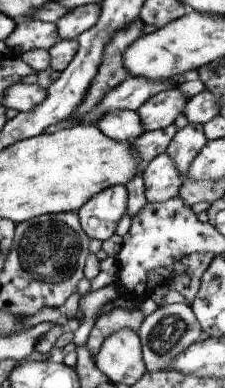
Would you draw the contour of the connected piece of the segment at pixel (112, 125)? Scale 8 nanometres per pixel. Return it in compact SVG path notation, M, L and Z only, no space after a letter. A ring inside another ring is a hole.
M111 109L95 121L98 131L113 140L136 139L142 132L138 114L132 110Z

